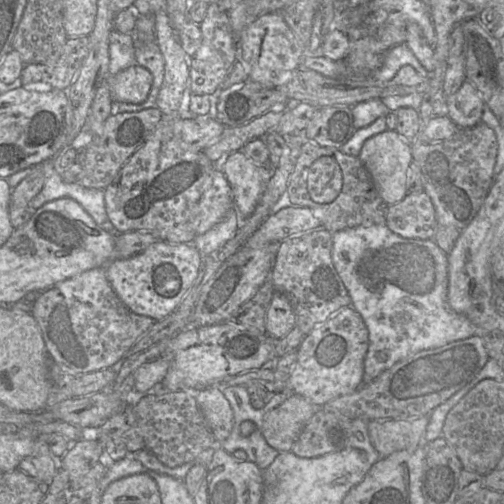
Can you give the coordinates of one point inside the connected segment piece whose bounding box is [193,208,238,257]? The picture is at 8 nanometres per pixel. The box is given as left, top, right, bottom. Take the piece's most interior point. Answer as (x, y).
(214, 239)

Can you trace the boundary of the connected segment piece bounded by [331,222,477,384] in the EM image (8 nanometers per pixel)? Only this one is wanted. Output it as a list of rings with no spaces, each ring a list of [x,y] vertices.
[[[386,223],[358,226],[337,231],[332,234],[332,261],[351,298],[351,306],[361,315],[369,334],[369,347],[364,360],[363,384],[370,383],[383,371],[391,368],[397,362],[406,359],[422,350],[438,348],[448,343],[463,340],[477,335],[476,326],[464,315],[455,312],[447,301],[448,293],[448,254],[446,254],[434,239],[407,239],[393,233]]]

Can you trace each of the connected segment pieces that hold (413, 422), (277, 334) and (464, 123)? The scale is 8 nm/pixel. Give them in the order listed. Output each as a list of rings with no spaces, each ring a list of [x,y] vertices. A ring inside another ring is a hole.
[[[428,415],[405,420],[370,420],[368,422],[368,431],[372,445],[381,457],[386,457],[399,450],[414,450],[423,445],[428,423]]]
[[[274,291],[266,313],[266,333],[274,339],[281,339],[294,328],[295,324],[295,314],[288,298]]]
[[[465,81],[445,102],[447,116],[457,126],[470,128],[481,122],[485,103],[470,82]]]

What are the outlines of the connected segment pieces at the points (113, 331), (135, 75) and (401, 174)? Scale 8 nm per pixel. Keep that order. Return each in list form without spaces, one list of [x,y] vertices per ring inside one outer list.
[[[96,267],[59,281],[42,291],[31,303],[29,313],[39,326],[49,358],[60,366],[67,367],[73,374],[88,374],[116,368],[132,345],[156,322],[147,316],[130,311],[114,292],[105,271],[106,267]]]
[[[136,64],[108,75],[105,81],[113,101],[138,104],[147,98],[153,77],[148,69]]]
[[[386,130],[368,139],[358,155],[375,187],[388,205],[400,202],[408,193],[409,167],[413,161],[411,144],[407,143],[395,130]]]

